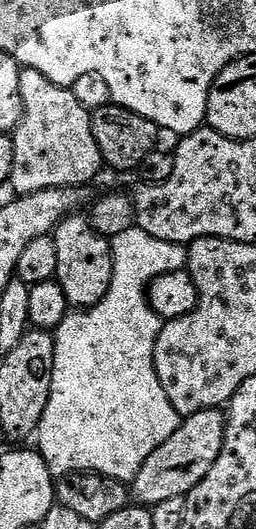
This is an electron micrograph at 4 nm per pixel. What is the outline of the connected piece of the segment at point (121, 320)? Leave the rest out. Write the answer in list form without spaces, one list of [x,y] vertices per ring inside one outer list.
[[[132,227],[110,238],[111,256],[115,266],[111,272],[109,291],[86,311],[71,311],[54,330],[55,358],[53,379],[47,406],[39,420],[37,451],[55,475],[76,471],[98,473],[112,482],[134,482],[136,473],[179,429],[181,418],[169,403],[155,370],[155,344],[164,322],[151,310],[147,291],[155,278],[184,268],[188,250],[161,239],[153,239],[145,230]]]

